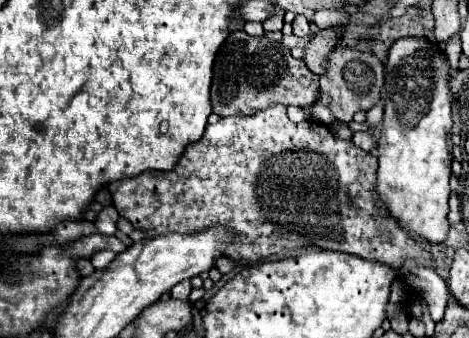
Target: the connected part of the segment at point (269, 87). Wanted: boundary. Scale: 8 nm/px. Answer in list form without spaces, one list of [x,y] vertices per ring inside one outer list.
[[[235,31],[221,45],[211,85],[213,113],[219,117],[229,115],[251,115],[273,105],[297,105],[305,107],[315,103],[319,97],[319,77],[307,69],[301,59],[295,59],[291,51],[277,41],[251,37],[245,31]]]

